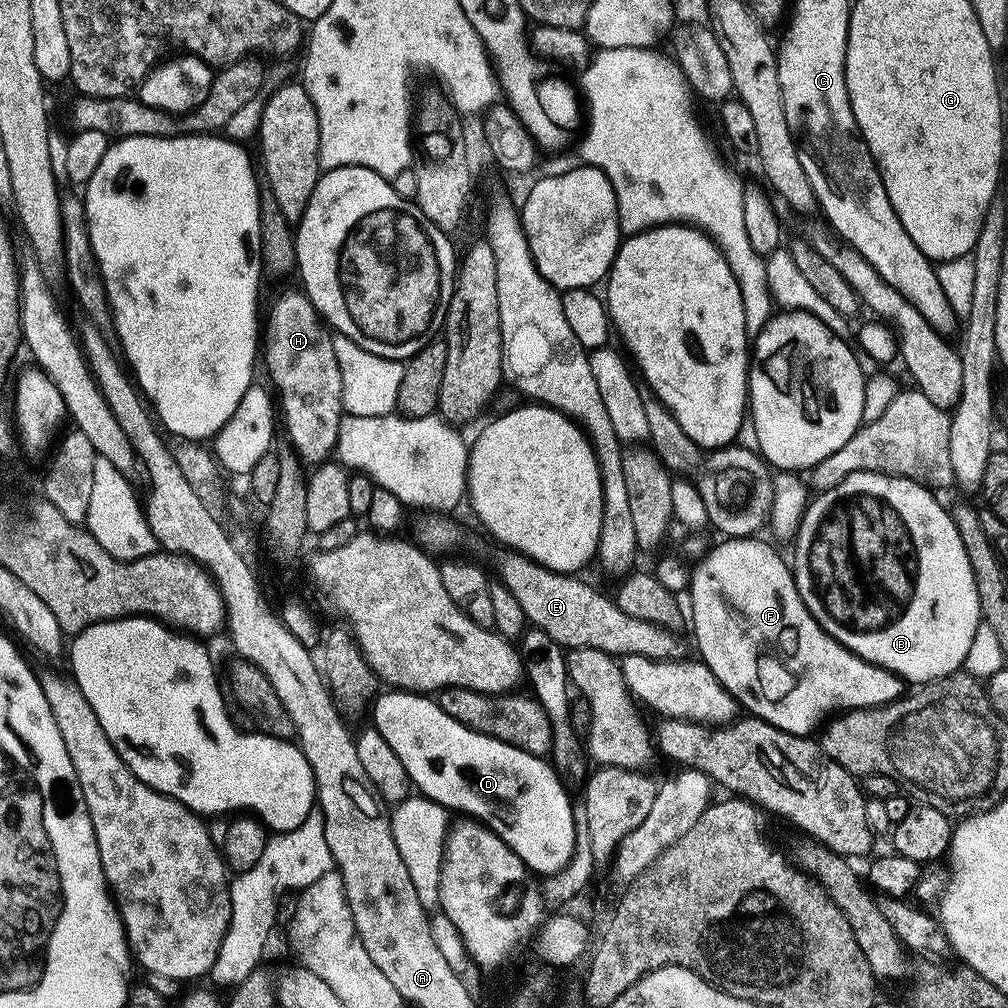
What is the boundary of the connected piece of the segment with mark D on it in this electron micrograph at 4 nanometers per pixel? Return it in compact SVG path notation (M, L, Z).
M388 690L377 695L371 705L371 723L378 734L390 742L390 748L398 758L402 758L402 766L406 766L411 787L421 797L432 800L453 813L465 812L471 818L490 829L533 873L543 878L553 878L566 870L575 856L576 812L572 809L569 789L560 780L553 765L547 759L526 754L526 750L518 750L506 742L498 742L489 736L478 734L462 722L450 718L446 710L431 695Z

